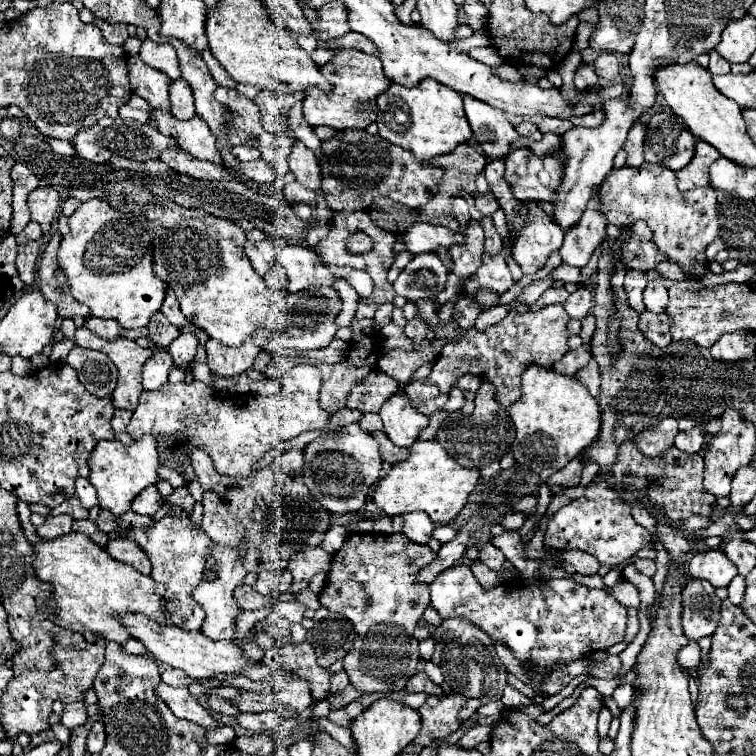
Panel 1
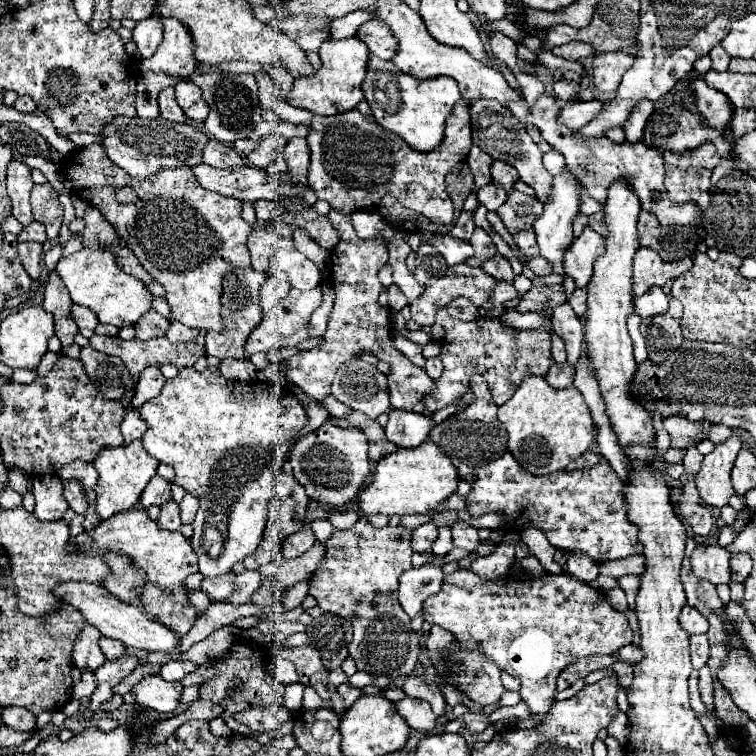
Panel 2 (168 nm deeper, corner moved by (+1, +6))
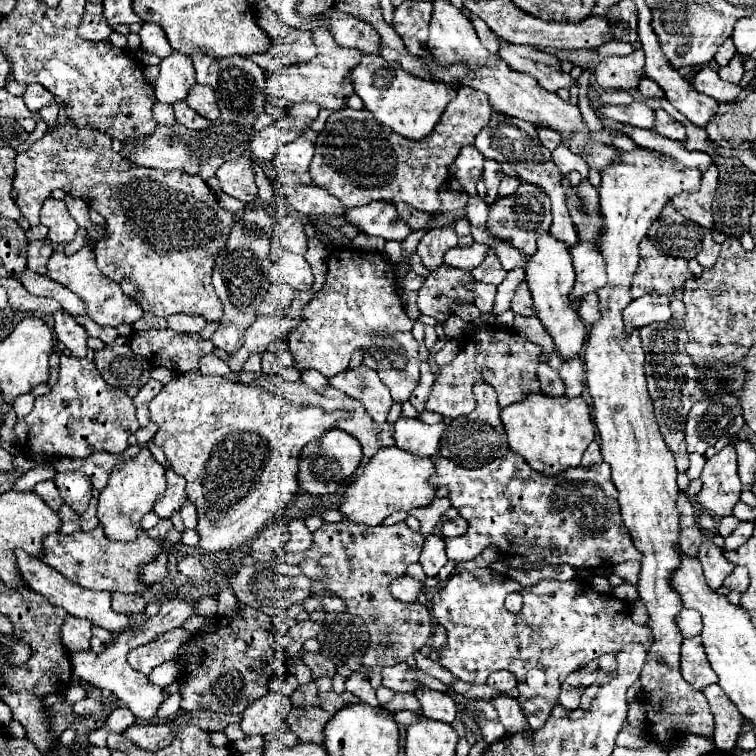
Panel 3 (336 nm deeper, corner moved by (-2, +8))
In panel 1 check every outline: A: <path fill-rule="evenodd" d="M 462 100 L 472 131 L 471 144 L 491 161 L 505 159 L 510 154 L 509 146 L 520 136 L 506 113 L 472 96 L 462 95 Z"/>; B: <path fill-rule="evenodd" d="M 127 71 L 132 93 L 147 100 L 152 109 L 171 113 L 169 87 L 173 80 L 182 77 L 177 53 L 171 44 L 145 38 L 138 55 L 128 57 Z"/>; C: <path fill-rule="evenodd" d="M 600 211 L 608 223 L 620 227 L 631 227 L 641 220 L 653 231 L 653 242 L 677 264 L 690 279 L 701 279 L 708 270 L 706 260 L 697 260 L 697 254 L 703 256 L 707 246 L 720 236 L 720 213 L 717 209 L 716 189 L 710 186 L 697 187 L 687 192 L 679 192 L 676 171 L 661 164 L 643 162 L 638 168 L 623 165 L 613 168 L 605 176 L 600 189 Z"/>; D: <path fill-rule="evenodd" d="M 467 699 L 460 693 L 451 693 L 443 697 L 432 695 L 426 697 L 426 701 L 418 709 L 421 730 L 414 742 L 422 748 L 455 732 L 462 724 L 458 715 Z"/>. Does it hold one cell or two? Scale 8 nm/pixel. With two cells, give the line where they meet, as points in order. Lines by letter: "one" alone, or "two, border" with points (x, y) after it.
A: one
B: two, border (138, 54), (149, 66), (153, 66), (164, 73), (171, 81)
C: one
D: one

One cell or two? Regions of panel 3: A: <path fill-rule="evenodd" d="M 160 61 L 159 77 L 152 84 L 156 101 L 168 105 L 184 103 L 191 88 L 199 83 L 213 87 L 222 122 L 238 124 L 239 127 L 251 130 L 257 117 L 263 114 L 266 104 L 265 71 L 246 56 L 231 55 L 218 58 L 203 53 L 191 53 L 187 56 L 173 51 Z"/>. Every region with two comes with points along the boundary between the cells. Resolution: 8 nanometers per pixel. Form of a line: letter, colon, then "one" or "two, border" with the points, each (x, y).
A: two, border (190, 56), (194, 70), (197, 83)

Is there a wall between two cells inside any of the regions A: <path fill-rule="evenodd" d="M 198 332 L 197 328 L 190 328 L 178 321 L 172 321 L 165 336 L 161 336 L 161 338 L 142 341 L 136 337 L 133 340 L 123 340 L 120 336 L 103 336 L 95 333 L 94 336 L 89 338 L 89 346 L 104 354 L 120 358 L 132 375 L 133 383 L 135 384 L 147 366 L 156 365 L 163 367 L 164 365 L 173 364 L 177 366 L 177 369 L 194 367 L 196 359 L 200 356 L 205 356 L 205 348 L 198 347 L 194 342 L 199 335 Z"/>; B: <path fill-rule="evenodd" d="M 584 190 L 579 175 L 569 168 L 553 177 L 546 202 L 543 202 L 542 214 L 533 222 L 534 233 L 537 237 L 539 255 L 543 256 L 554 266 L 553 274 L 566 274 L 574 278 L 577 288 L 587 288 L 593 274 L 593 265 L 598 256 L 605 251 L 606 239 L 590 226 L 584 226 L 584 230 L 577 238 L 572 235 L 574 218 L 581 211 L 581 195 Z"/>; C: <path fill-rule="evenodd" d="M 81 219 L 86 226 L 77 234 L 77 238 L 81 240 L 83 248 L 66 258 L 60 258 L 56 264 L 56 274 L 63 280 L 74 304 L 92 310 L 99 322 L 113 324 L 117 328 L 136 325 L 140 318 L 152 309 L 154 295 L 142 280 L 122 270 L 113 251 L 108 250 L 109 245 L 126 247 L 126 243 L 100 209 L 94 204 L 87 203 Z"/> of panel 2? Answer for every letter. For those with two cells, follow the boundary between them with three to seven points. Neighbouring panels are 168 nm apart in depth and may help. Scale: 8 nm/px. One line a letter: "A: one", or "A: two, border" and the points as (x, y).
A: two, border (164, 337), (173, 342), (193, 341)
B: two, border (573, 237), (563, 254), (562, 268), (565, 273)
C: one

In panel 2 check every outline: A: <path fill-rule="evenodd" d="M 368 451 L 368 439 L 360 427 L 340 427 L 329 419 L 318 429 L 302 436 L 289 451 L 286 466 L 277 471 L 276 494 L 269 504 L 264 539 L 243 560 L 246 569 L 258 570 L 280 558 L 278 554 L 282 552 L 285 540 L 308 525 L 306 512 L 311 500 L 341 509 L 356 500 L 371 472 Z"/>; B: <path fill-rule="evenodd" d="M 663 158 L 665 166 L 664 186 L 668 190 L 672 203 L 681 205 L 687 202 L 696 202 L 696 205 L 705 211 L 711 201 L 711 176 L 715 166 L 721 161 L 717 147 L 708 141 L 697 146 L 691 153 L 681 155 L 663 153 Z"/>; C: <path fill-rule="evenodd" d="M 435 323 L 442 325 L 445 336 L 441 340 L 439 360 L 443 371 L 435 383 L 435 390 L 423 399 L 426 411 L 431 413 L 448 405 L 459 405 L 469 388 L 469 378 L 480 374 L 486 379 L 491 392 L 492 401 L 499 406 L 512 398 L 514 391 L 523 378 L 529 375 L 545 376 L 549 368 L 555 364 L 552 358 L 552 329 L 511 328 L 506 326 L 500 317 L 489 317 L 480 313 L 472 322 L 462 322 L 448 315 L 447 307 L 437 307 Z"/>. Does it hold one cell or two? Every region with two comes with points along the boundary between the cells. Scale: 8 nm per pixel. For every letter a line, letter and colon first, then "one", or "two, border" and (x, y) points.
A: two, border (286, 466), (291, 469), (294, 477), (304, 487), (305, 493), (311, 499)
B: one
C: one

